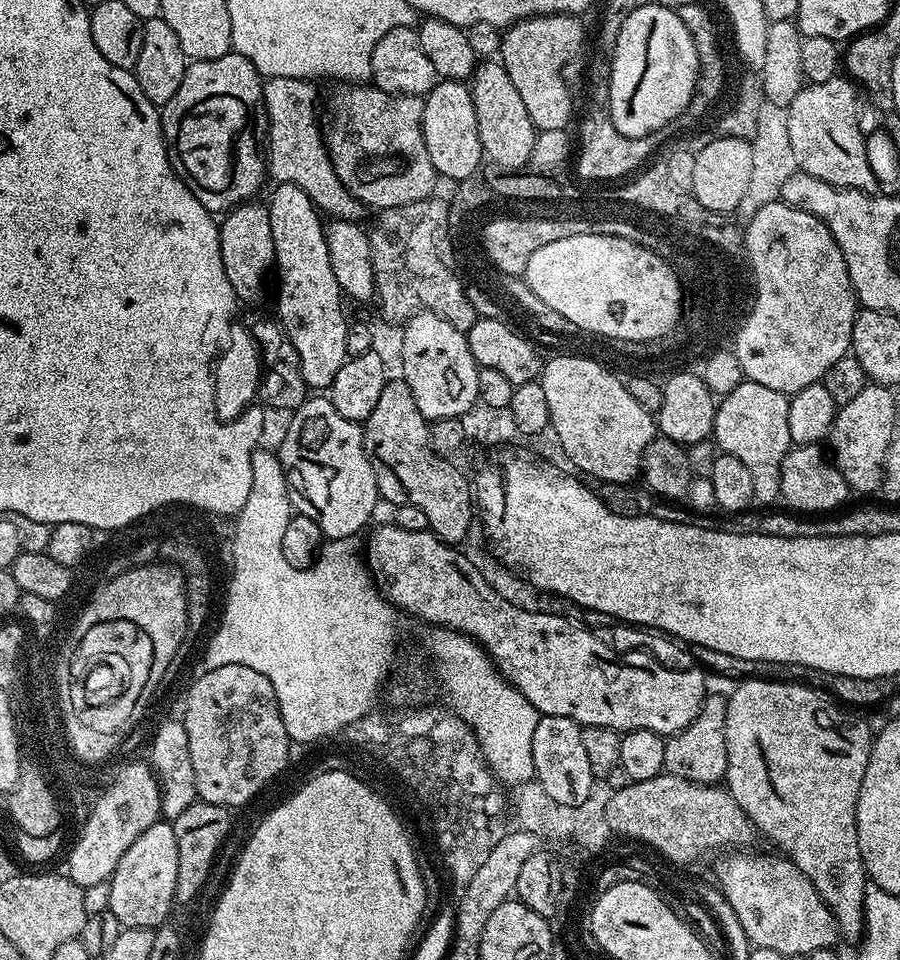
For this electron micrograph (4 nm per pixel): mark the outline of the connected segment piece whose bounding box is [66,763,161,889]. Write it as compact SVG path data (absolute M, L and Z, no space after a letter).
M147 763L128 764L112 780L112 785L93 803L87 813L88 821L68 856L66 875L79 888L86 889L109 881L118 866L118 858L130 850L134 838L146 830L160 815L160 784Z

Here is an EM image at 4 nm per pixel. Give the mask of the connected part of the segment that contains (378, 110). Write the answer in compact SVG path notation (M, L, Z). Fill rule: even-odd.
M344 82L332 92L332 125L326 128L326 143L336 173L361 205L376 210L418 202L431 196L435 190L437 173L426 154L422 134L424 102L419 96L388 93L368 82Z

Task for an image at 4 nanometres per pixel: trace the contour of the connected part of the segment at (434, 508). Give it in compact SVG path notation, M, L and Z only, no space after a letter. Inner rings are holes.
M392 378L389 379L388 383L382 386L382 395L378 397L378 403L374 405L374 410L370 413L370 418L366 418L362 421L362 427L364 429L364 447L369 453L374 457L375 463L377 465L385 464L390 471L396 475L396 480L398 483L404 487L404 492L406 495L407 503L418 506L418 510L422 510L426 513L426 522L428 523L429 529L434 535L436 535L439 540L444 540L446 543L453 546L463 545L463 540L468 536L468 527L471 526L472 520L474 524L474 492L470 487L470 480L463 476L461 469L457 465L451 464L450 462L439 456L437 452L432 451L432 443L430 442L430 434L428 433L430 424L429 421L425 420L424 415L418 410L418 402L414 402L414 394L410 394L410 386L402 378Z

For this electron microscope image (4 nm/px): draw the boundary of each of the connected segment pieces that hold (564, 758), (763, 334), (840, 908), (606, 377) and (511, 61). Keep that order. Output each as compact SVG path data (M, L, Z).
M561 715L541 716L531 739L531 758L535 781L558 804L579 807L588 798L596 777L590 770L582 745L583 727Z
M766 205L754 214L752 220L743 229L742 248L745 253L748 251L748 256L746 255L747 265L759 276L760 286L759 303L755 305L756 310L752 313L752 318L742 320L734 336L736 337L734 351L738 362L742 362L742 370L744 371L745 377L758 382L758 386L766 386L769 390L778 390L785 394L797 392L811 384L821 383L826 370L830 370L830 366L834 366L834 362L838 362L838 358L849 355L852 346L852 327L856 321L856 313L858 311L856 291L852 288L850 274L846 270L846 258L842 258L842 250L838 246L838 242L834 242L830 230L824 224L823 220L814 218L814 214L810 214L806 210L798 210L794 207L789 209Z
M744 678L739 681L740 684L732 693L727 693L726 699L728 705L726 706L726 774L724 775L724 780L726 781L726 787L729 794L731 794L738 806L747 814L752 827L761 836L764 835L770 843L773 844L773 849L779 850L787 859L791 860L794 866L798 866L798 870L802 874L806 874L806 878L810 878L810 882L814 886L814 890L818 890L818 894L826 902L826 906L832 911L832 917L836 920L836 926L841 937L844 936L852 942L859 941L860 937L864 935L864 885L866 883L866 873L864 871L864 863L862 862L862 854L858 850L858 830L856 829L856 807L858 806L858 790L862 790L862 774L866 774L866 762L870 758L870 750L872 749L872 742L874 739L873 729L868 729L866 725L860 720L851 720L846 713L843 712L845 709L841 707L839 703L830 701L824 697L825 693L823 691L817 690L815 688L808 687L807 684L789 684L783 680L757 680L755 678Z
M553 355L551 359L549 364L547 361L543 365L539 382L542 390L546 390L550 428L553 433L556 431L561 450L568 455L570 463L581 468L579 471L585 477L593 476L604 484L631 485L640 476L640 463L646 446L658 432L653 413L642 410L642 406L634 402L627 383L613 369L601 365L599 359L570 355Z
M576 14L532 16L503 29L498 59L514 81L537 132L562 130L571 125L572 96L564 81L564 67L584 44L584 24L580 20L583 19Z

